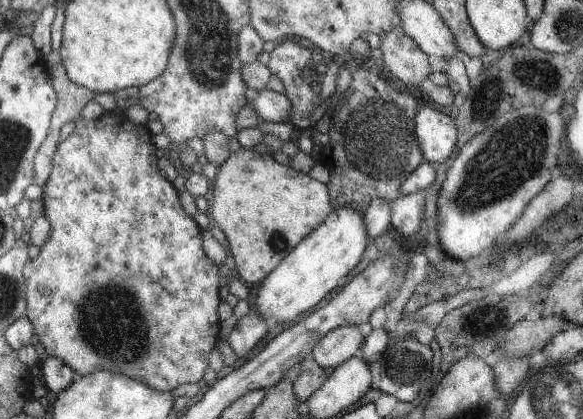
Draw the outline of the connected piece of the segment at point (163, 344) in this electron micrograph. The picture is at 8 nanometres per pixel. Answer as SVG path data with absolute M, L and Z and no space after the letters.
M125 111L105 112L102 117L91 121L84 120L82 116L76 121L76 125L74 132L61 143L57 150L54 157L54 170L46 185L43 197L44 209L45 216L51 223L52 232L50 238L40 247L40 254L26 265L26 281L29 286L26 315L33 321L36 334L40 337L40 342L46 348L49 357L63 359L82 376L113 369L117 373L147 383L153 389L169 393L185 383L201 385L209 369L213 349L217 347L217 343L224 341L223 317L219 317L219 309L223 309L223 264L219 265L207 257L203 230L181 205L181 192L177 190L175 183L169 181L166 174L161 173L155 137L147 125L131 123Z

